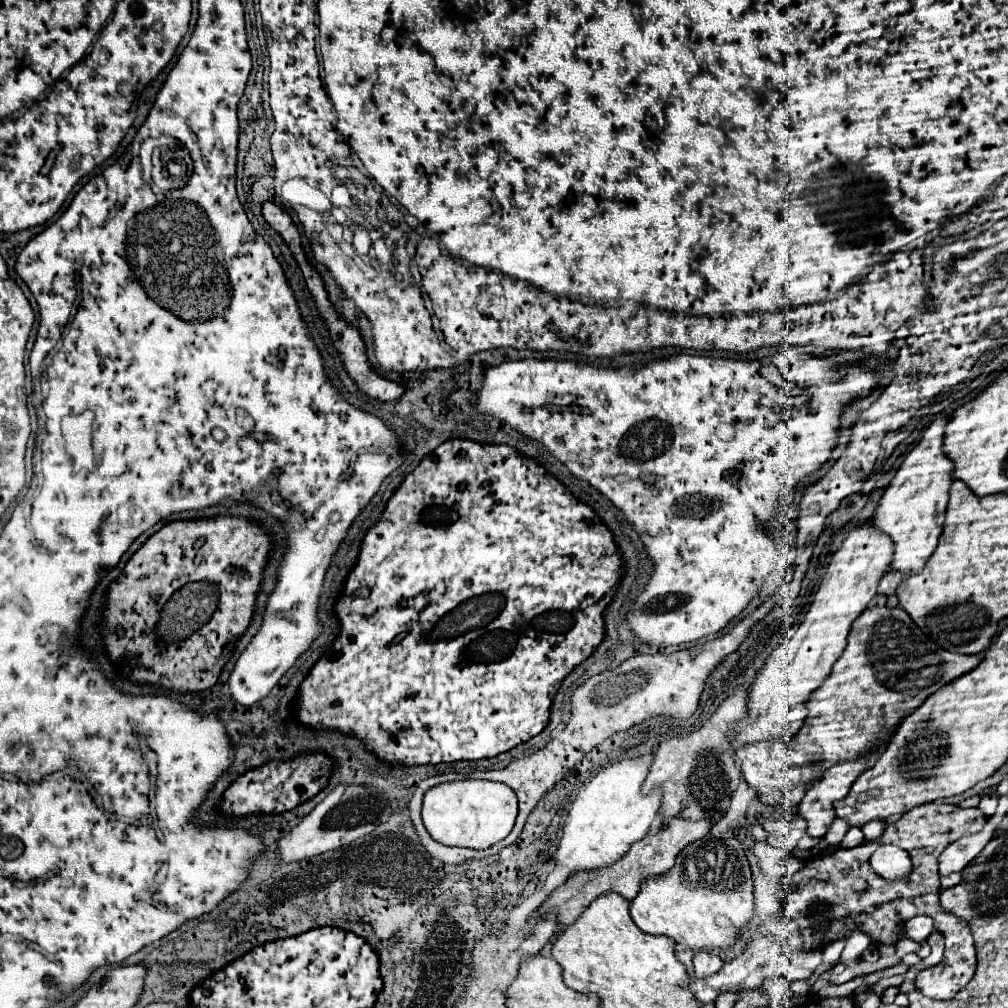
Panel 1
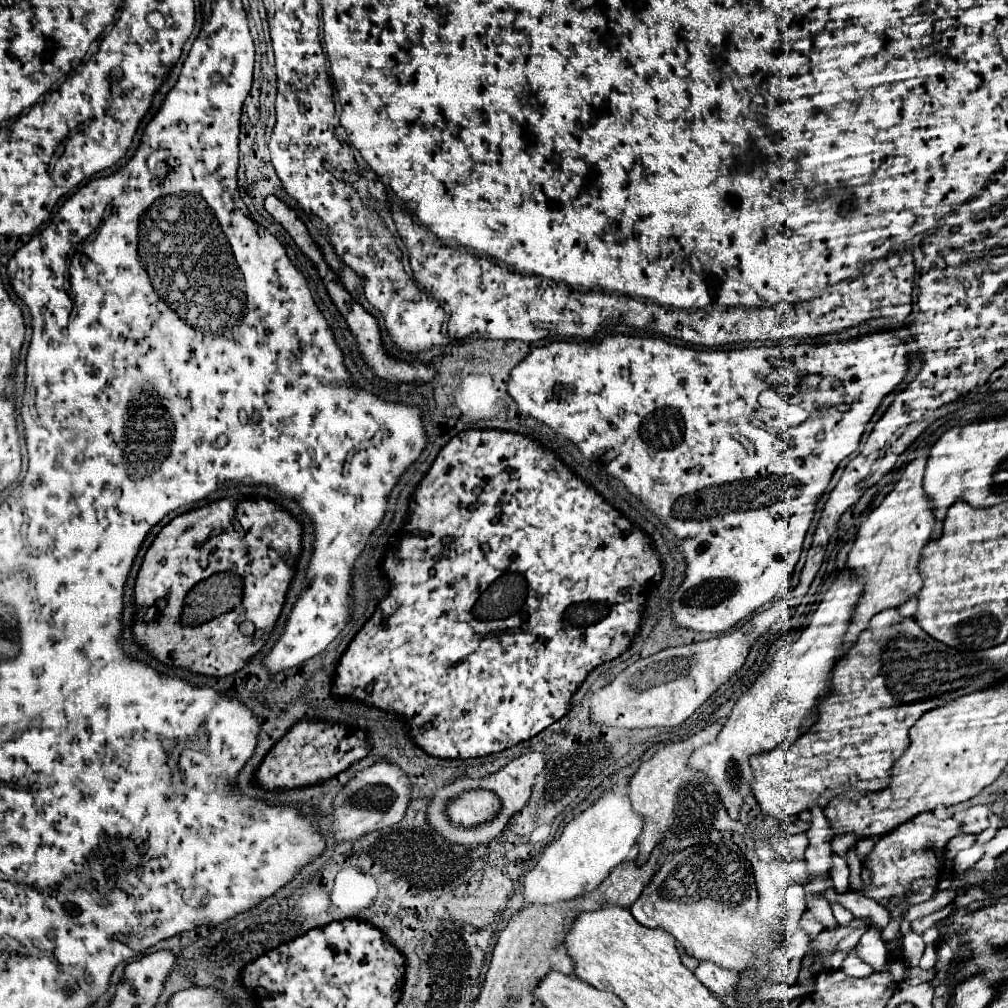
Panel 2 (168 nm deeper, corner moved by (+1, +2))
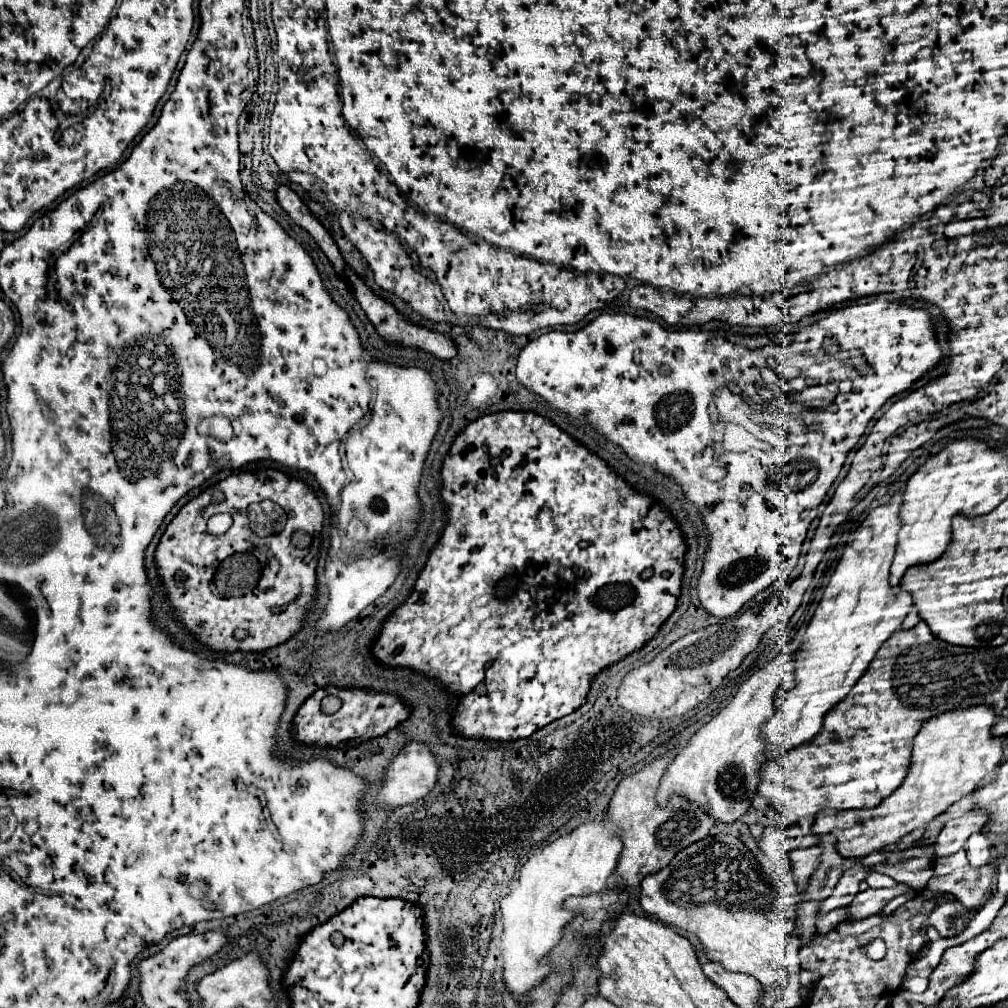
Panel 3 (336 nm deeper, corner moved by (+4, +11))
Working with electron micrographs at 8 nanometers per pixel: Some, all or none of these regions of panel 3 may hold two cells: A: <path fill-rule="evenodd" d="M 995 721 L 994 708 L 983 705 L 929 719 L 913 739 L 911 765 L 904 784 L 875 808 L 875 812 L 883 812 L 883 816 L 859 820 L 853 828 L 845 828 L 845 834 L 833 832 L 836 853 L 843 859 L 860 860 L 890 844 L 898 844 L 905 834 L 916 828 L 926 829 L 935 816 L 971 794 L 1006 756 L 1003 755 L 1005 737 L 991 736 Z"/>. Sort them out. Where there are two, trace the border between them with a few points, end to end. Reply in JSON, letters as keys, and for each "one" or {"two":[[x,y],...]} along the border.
{"A":"one"}

